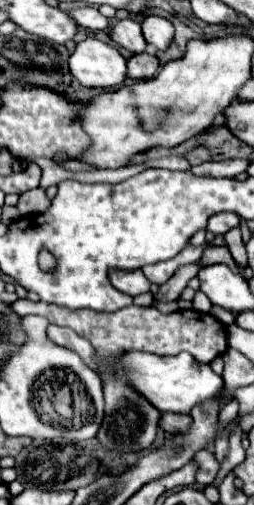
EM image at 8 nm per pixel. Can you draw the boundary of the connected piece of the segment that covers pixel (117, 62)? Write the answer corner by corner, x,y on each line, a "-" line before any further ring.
87,38
77,44
69,56
69,68
87,88
113,88
129,78
127,62
119,48
97,38

